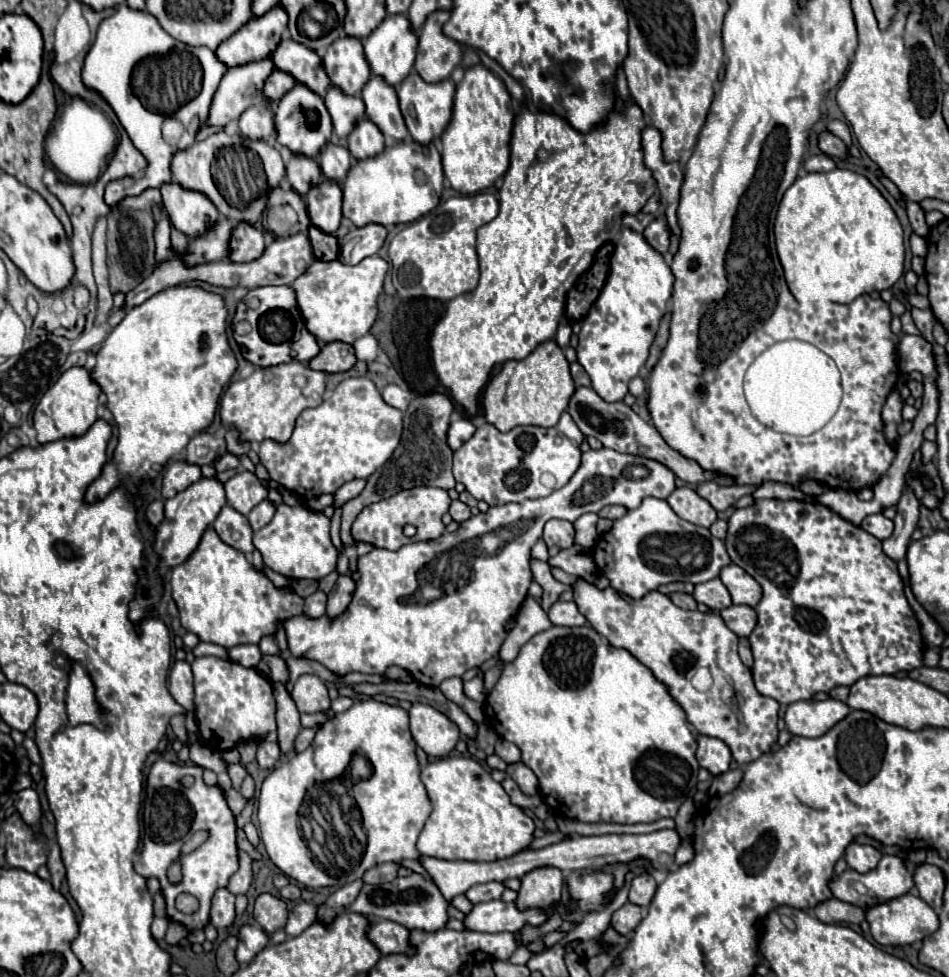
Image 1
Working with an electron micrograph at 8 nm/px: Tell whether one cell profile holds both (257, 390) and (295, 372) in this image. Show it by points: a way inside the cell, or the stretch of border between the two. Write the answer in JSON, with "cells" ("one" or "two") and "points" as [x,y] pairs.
{"cells":"one","points":[[276,379]]}

